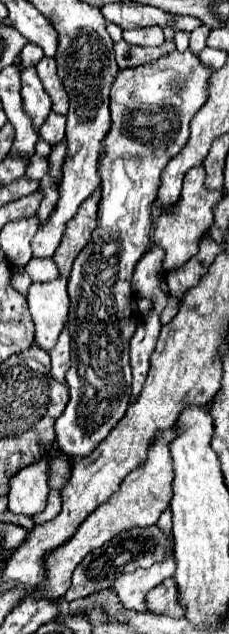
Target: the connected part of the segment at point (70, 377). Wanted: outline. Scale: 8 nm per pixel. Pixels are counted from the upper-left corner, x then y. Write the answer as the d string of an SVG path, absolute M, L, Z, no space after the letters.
M190 50L184 54L172 52L160 60L136 68L120 70L110 92L110 116L112 126L102 140L102 154L98 158L98 176L102 180L102 198L98 204L98 226L92 232L90 242L78 254L68 280L70 316L68 330L72 336L72 366L66 372L66 384L70 388L70 402L64 414L56 420L56 442L62 452L72 458L90 456L102 440L110 434L114 424L124 416L130 404L132 372L130 372L130 338L138 326L138 304L132 292L130 280L134 266L148 250L152 230L152 202L160 184L160 174L166 164L184 148L188 140L188 126L194 112L206 102L206 80L210 70Z

